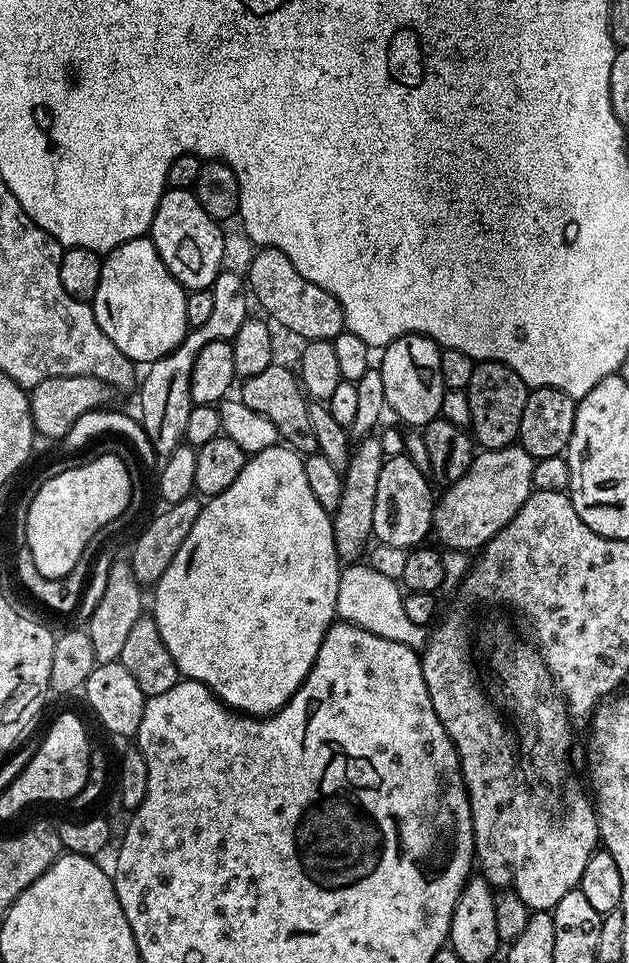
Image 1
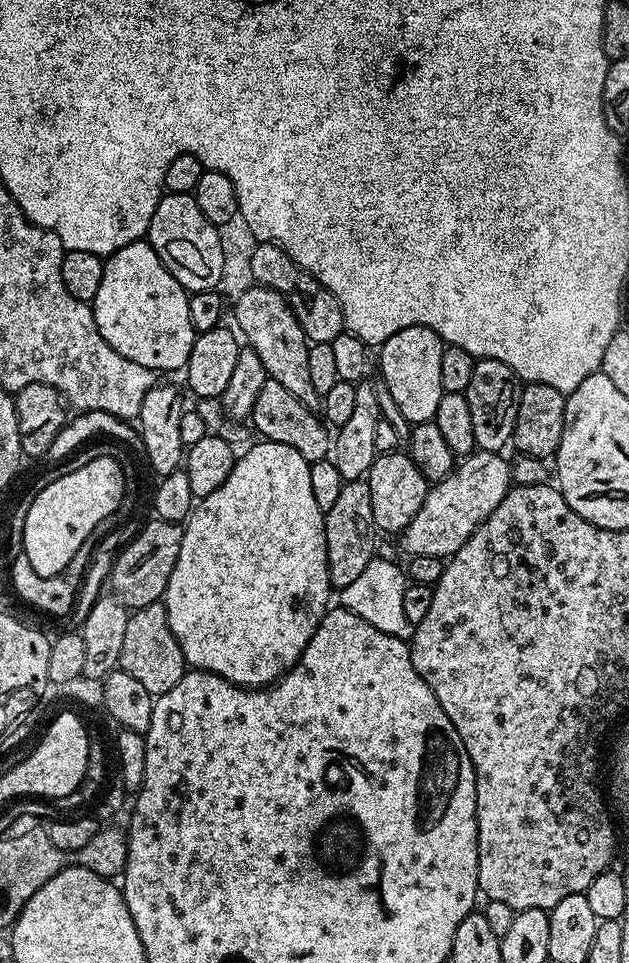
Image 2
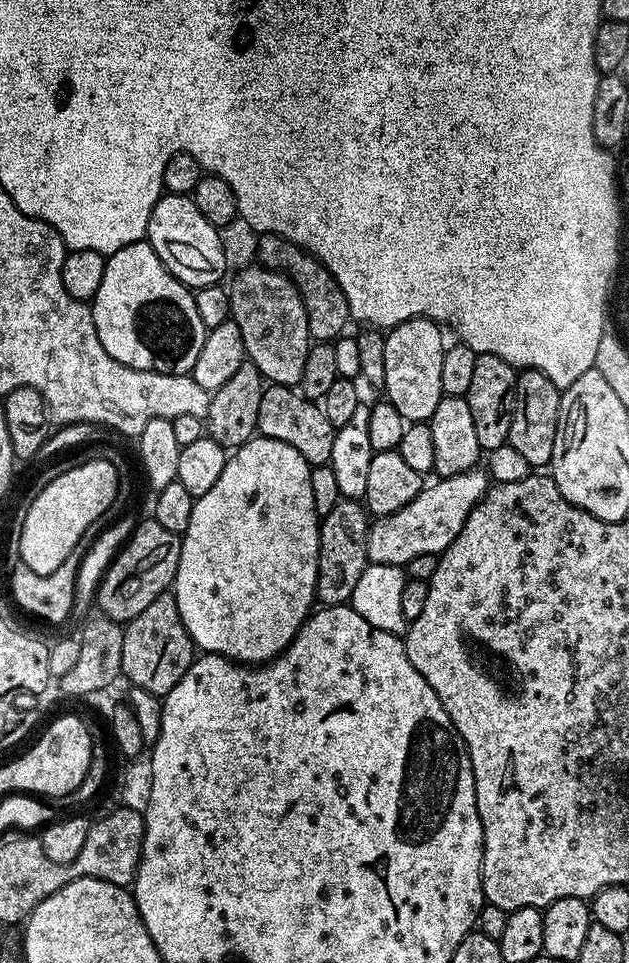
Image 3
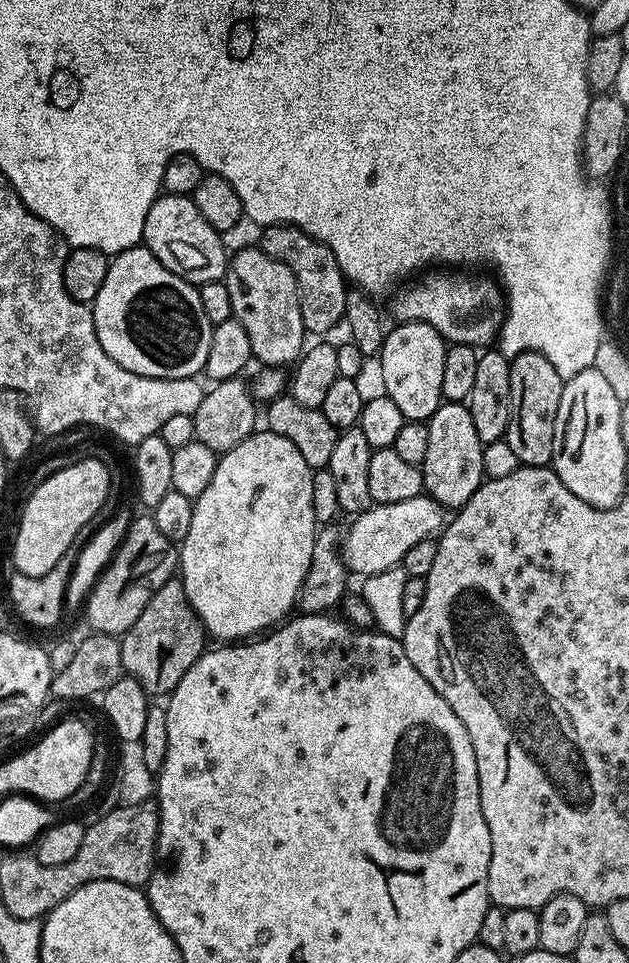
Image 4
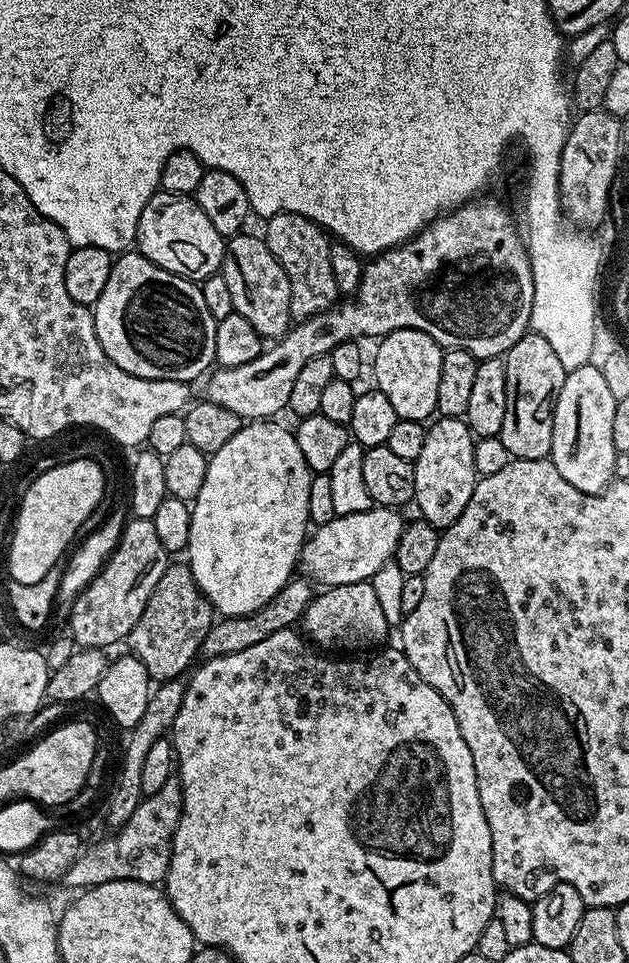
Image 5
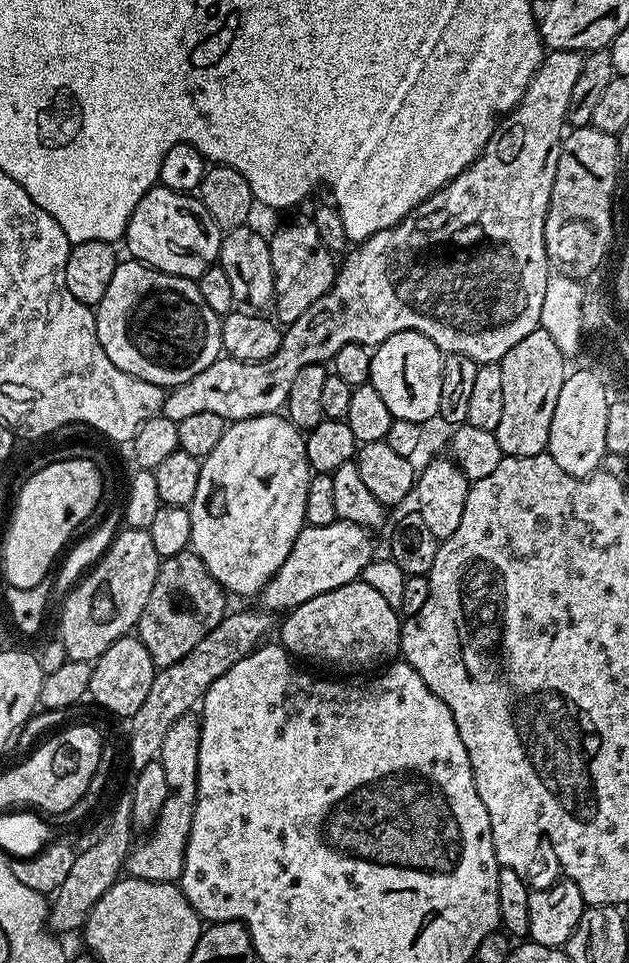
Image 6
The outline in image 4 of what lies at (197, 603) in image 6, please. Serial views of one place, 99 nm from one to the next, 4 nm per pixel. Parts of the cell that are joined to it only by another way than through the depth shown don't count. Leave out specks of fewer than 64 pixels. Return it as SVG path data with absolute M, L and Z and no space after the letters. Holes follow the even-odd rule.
M179 579L168 580L146 602L146 610L138 614L138 622L119 637L122 666L125 673L139 682L149 697L167 697L182 682L182 674L194 666L196 659L206 651L204 624L190 606L186 590Z

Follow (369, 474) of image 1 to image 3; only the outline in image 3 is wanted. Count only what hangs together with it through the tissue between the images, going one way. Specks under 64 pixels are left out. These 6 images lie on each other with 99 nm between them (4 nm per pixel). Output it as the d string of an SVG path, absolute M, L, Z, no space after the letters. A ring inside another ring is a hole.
M343 498L320 521L320 565L316 583L316 599L321 605L346 604L351 601L354 586L362 578L363 570L370 563L366 538L370 516L360 500Z

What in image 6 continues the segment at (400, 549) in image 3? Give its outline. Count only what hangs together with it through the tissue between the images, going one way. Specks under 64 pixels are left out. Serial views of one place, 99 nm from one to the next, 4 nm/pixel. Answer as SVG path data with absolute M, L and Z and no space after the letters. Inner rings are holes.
M337 519L336 523L330 526L308 524L298 534L290 554L286 554L286 562L282 562L282 566L278 566L276 573L268 579L267 584L259 593L258 600L264 603L261 605L273 614L284 614L302 606L302 602L310 602L310 598L318 598L318 594L326 594L338 586L361 579L364 567L374 559L372 540L368 536L371 536L369 529L359 528L357 524L348 524L342 519Z

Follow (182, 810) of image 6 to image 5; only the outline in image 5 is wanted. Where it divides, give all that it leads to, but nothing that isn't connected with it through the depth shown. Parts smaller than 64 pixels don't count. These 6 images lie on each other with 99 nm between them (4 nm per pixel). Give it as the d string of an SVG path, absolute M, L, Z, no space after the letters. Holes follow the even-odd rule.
M173 778L154 794L144 796L140 805L130 814L125 824L119 825L113 840L97 839L83 849L63 878L65 885L83 890L111 880L133 880L143 884L159 885L166 878L172 853L174 830L178 830L178 818L182 818L182 790L179 779Z

